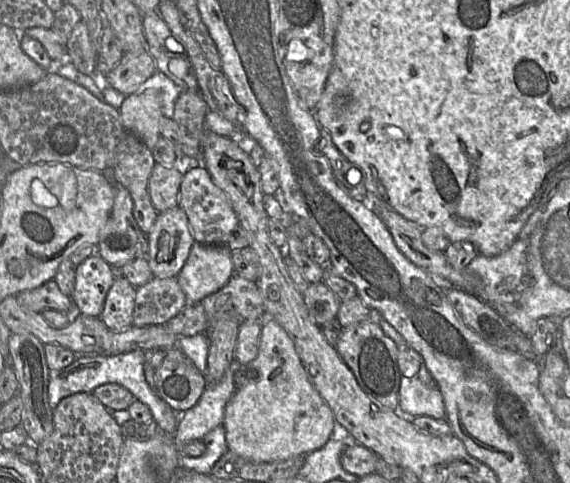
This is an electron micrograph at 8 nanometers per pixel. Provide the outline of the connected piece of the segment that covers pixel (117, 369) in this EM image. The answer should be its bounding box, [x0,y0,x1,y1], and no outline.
[48,349,179,434]

